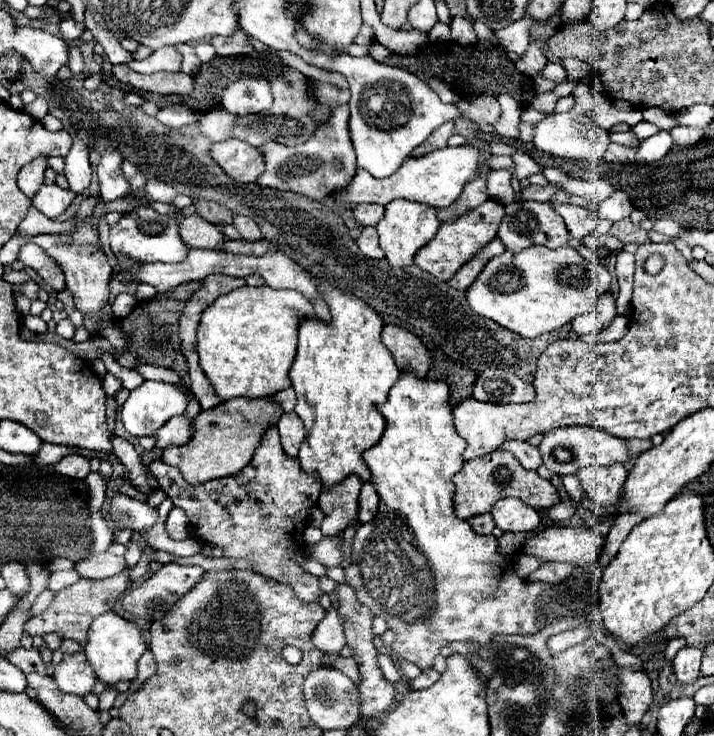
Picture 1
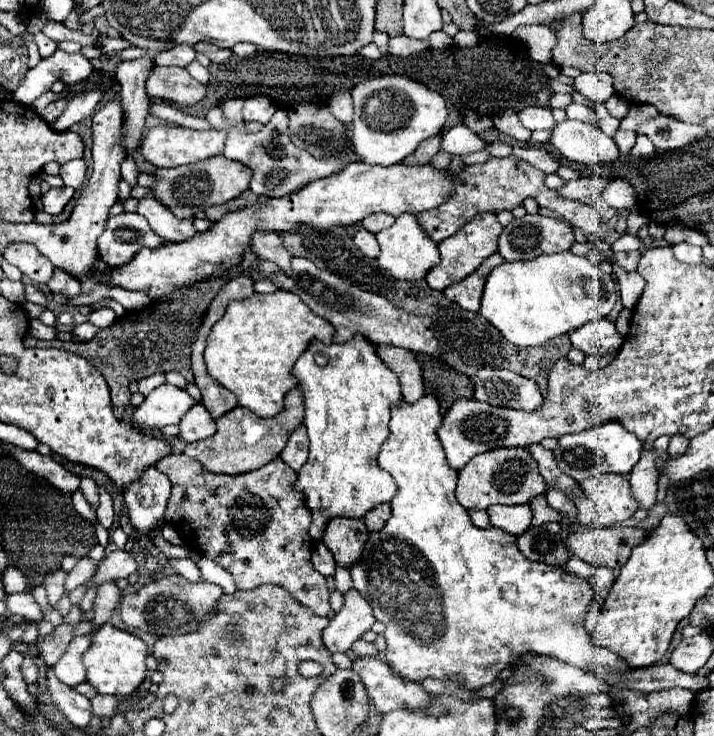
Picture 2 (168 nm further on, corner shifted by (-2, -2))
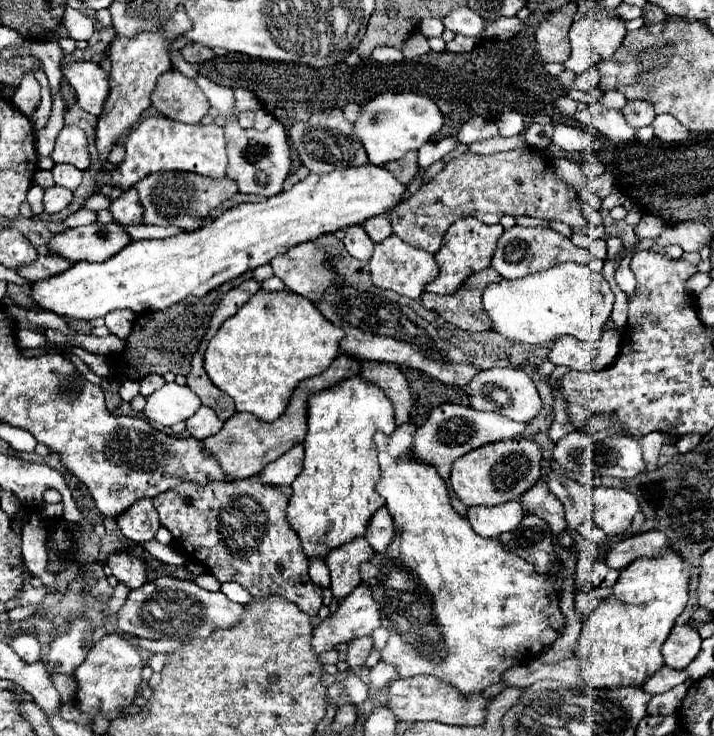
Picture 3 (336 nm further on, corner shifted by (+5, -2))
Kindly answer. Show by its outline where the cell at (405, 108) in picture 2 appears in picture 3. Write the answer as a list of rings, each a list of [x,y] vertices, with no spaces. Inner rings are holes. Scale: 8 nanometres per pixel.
[[[383,92],[361,106],[361,114],[353,124],[355,138],[363,144],[371,164],[383,166],[403,158],[409,150],[419,150],[443,126],[441,110],[425,96],[413,92]]]

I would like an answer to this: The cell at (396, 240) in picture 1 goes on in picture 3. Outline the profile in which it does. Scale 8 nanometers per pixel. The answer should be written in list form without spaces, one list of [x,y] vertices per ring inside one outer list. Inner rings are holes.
[[[391,234],[383,242],[375,244],[373,256],[369,260],[369,272],[375,286],[383,290],[395,290],[397,294],[407,298],[419,298],[425,284],[429,284],[437,276],[437,264],[431,252],[413,248],[407,242],[403,242],[397,234]]]

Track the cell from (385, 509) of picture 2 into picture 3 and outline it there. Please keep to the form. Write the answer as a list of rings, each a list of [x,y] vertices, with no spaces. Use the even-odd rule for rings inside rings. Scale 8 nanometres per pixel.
[[[379,508],[369,524],[367,524],[367,532],[365,532],[367,542],[371,544],[371,548],[375,552],[383,552],[385,546],[389,544],[389,538],[393,538],[393,522],[389,518],[389,510],[387,508]]]

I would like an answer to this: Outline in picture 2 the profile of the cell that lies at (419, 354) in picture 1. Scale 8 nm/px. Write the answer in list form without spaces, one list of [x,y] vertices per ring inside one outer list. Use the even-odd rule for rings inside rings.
[[[380,346],[376,348],[376,354],[398,376],[404,402],[406,404],[418,402],[424,396],[424,384],[422,384],[422,370],[414,354],[396,346]]]

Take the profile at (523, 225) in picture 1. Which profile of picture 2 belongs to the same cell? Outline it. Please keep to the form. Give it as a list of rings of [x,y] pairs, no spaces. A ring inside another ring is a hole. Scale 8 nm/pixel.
[[[526,214],[524,218],[520,220],[512,220],[500,234],[498,238],[498,254],[506,260],[506,262],[526,262],[526,260],[532,260],[536,256],[542,256],[542,254],[552,254],[552,252],[566,252],[570,250],[574,244],[574,234],[570,230],[568,224],[560,222],[560,220],[554,220],[554,218],[548,218],[548,216],[540,216],[540,214]]]

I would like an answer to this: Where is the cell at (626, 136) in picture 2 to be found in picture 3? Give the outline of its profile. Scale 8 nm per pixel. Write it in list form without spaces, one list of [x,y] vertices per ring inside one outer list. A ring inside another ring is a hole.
[[[601,104],[587,106],[583,112],[577,114],[577,120],[581,120],[583,124],[595,126],[611,142],[627,142],[635,136],[635,130],[627,126],[619,110],[609,110]]]

